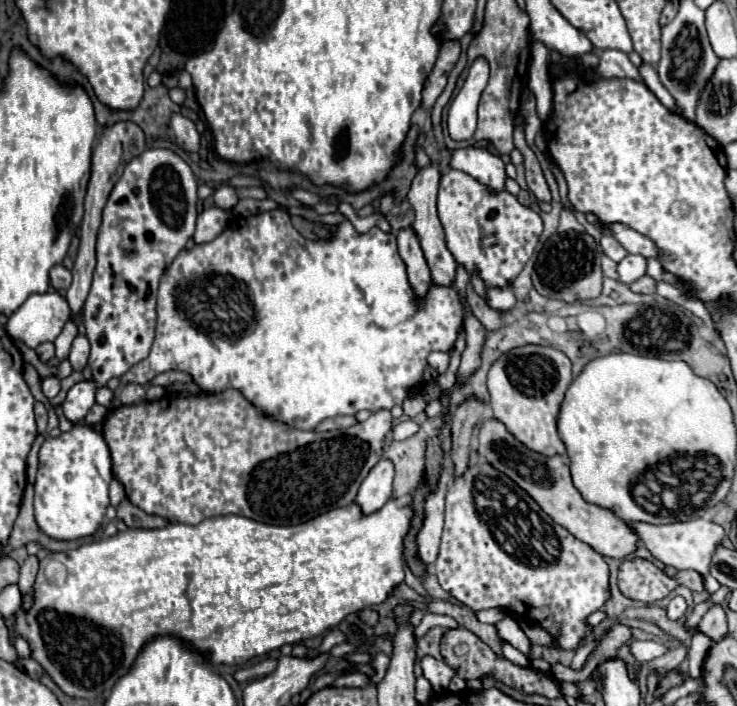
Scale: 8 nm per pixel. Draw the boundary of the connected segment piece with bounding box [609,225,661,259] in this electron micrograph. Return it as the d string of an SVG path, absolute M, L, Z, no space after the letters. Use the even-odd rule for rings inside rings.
M611 225L609 227L609 233L629 251L629 253L639 253L643 257L653 257L653 259L659 259L661 257L661 249L651 241L647 239L645 235L633 231L633 229L627 229L625 225Z

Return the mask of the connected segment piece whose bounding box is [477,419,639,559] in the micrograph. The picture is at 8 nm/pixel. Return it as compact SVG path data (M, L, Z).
M489 419L481 425L477 449L495 469L499 469L507 477L511 477L521 489L525 489L555 523L565 527L579 541L593 547L599 555L613 557L613 559L625 559L639 547L639 535L635 535L635 531L625 521L615 517L609 509L587 503L579 495L579 491L575 489L575 485L571 481L567 455L545 457L535 451L529 451L497 419Z

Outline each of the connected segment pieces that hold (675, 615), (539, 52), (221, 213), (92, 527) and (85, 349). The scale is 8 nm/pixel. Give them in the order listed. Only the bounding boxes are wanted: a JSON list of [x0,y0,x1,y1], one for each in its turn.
[[667,595,687,621],[529,43,553,119],[193,205,231,243],[35,425,113,541],[69,335,89,371]]

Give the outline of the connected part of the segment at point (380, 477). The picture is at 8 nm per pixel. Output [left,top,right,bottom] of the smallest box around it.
[357,457,395,513]

